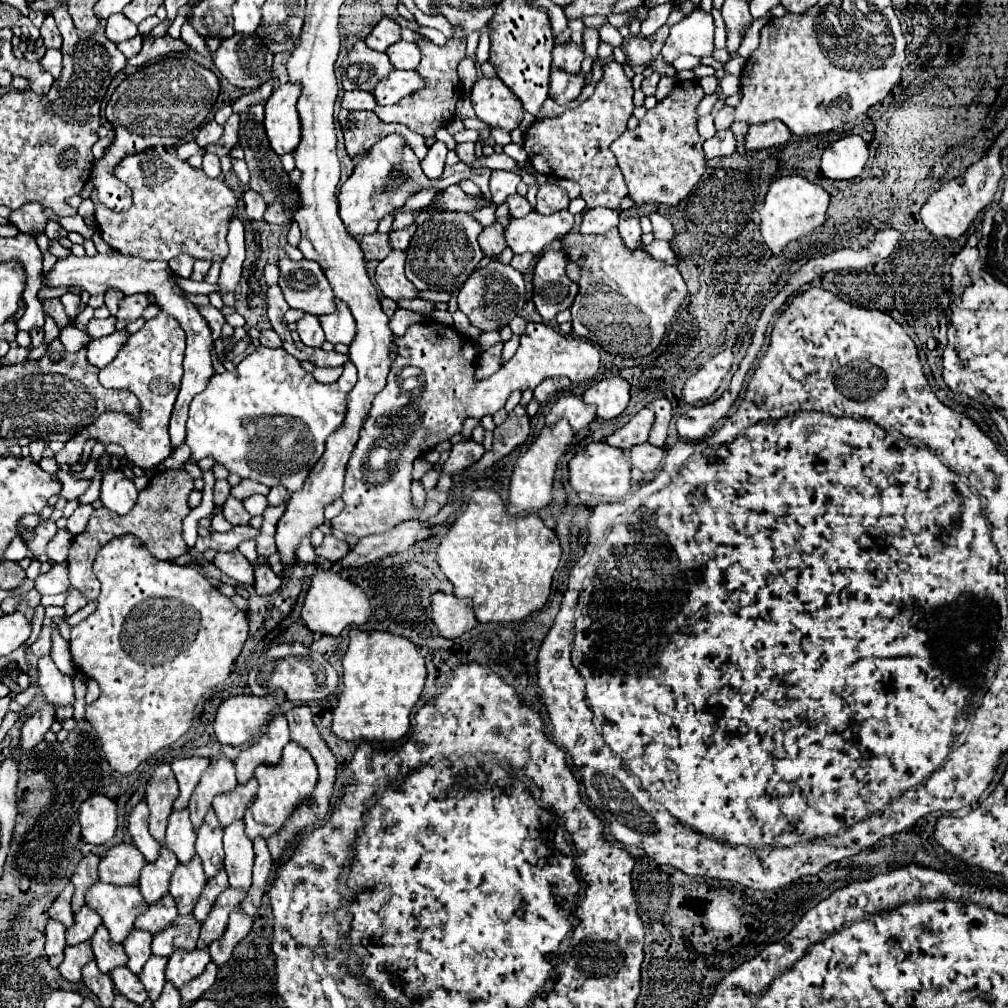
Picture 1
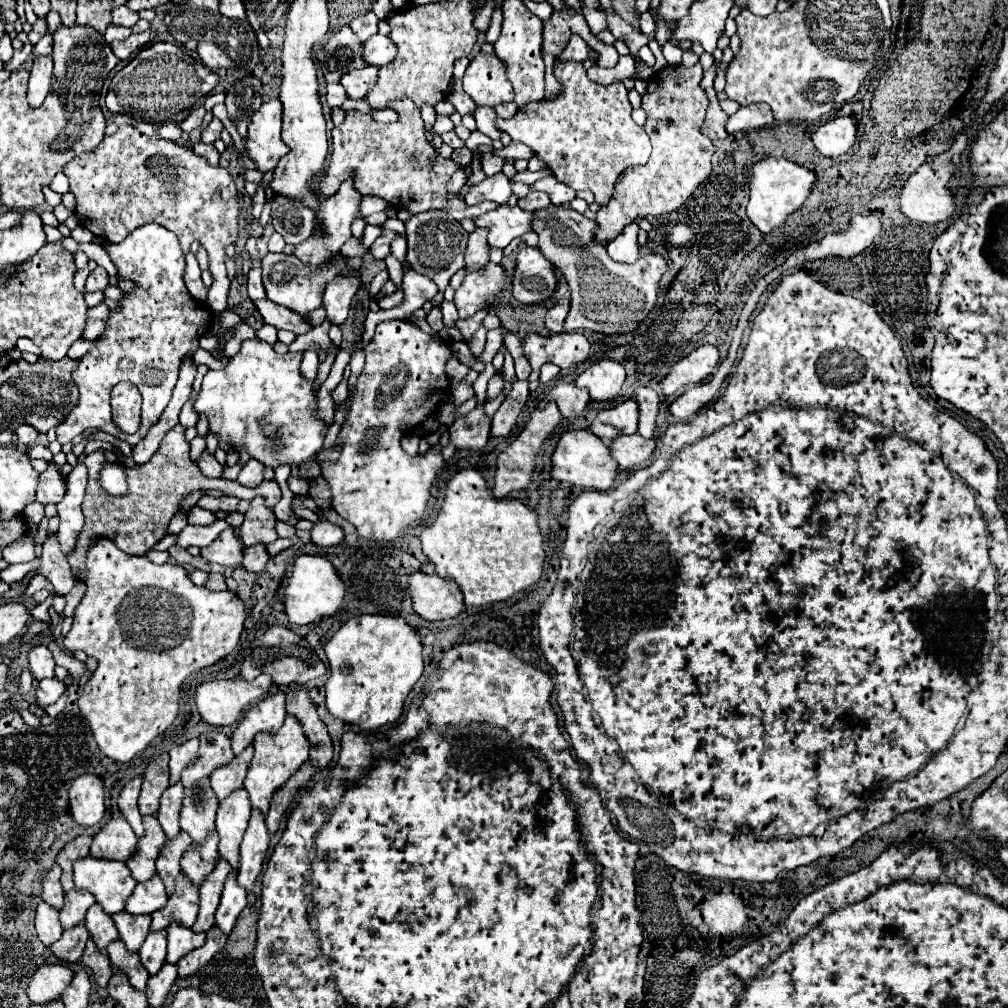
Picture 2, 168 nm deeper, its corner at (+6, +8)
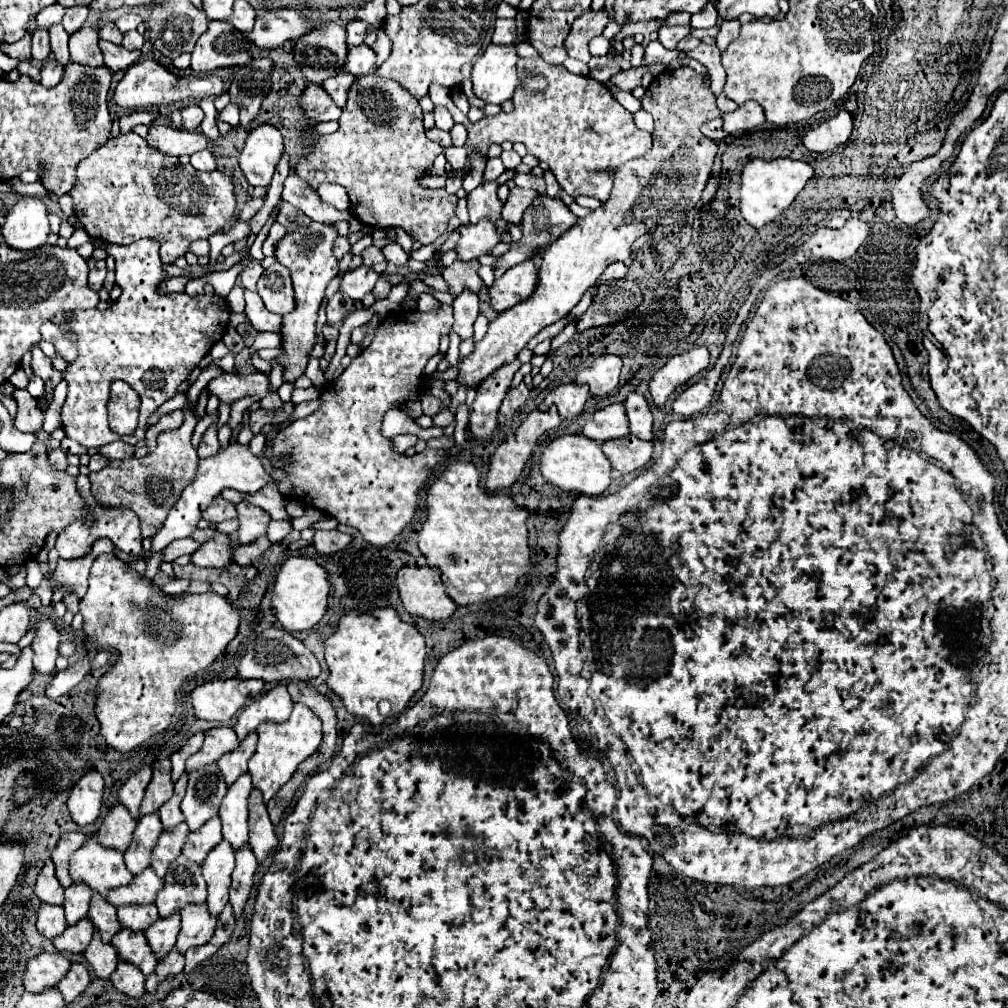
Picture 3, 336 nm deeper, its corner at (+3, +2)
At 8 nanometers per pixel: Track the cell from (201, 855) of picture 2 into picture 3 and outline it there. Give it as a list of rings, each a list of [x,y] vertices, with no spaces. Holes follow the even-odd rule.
[[[210,818],[200,830],[190,830],[182,854],[188,860],[194,862],[204,862],[208,852],[220,842],[222,832],[220,832],[220,818]]]

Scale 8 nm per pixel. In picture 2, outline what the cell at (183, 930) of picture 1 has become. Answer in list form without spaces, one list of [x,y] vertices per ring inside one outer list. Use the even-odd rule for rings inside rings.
[[[179,874],[175,892],[169,896],[167,906],[151,914],[153,922],[149,926],[149,932],[161,932],[171,922],[191,928],[197,918],[197,910],[199,910],[199,888],[189,884],[189,880],[185,880],[185,876]]]

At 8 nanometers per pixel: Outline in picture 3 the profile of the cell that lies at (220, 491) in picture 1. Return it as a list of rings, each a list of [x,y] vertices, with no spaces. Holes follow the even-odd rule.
[[[212,424],[212,426],[204,432],[204,438],[202,438],[200,446],[198,446],[198,456],[200,456],[200,458],[210,458],[210,456],[214,456],[218,450],[220,450],[220,446],[218,446],[218,438],[216,438],[216,424]]]

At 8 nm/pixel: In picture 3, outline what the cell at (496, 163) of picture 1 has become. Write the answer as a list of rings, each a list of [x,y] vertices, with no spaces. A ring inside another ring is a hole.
[[[374,72],[364,78],[356,78],[356,82],[348,90],[348,102],[342,108],[342,116],[338,118],[340,128],[334,134],[320,136],[318,142],[310,146],[296,162],[296,174],[304,178],[312,188],[318,184],[334,182],[346,188],[350,196],[350,212],[360,220],[360,224],[370,228],[402,228],[412,240],[418,240],[422,246],[436,242],[448,226],[448,220],[454,216],[454,208],[458,198],[454,194],[446,194],[444,188],[428,190],[418,182],[426,176],[426,168],[432,166],[434,158],[440,154],[440,146],[426,138],[422,124],[422,108],[404,86],[396,80],[380,78]]]

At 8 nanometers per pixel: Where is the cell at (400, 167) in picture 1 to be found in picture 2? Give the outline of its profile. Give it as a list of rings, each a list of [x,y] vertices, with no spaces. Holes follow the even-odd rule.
[[[349,176],[349,180],[343,180],[341,188],[323,200],[321,204],[321,216],[319,216],[319,222],[321,222],[321,228],[323,232],[321,234],[313,234],[311,238],[307,238],[303,244],[299,244],[295,248],[295,256],[301,258],[305,264],[311,264],[313,268],[325,264],[333,254],[339,252],[339,248],[345,244],[347,238],[351,238],[351,222],[357,218],[359,214],[359,206],[361,206],[361,194],[353,188],[353,176]]]

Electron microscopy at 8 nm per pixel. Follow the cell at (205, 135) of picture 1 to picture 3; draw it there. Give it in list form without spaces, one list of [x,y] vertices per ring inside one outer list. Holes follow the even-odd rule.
[[[188,104],[188,106],[180,108],[180,112],[182,112],[182,126],[186,130],[198,130],[200,128],[200,122],[202,122],[204,114],[196,104]]]

